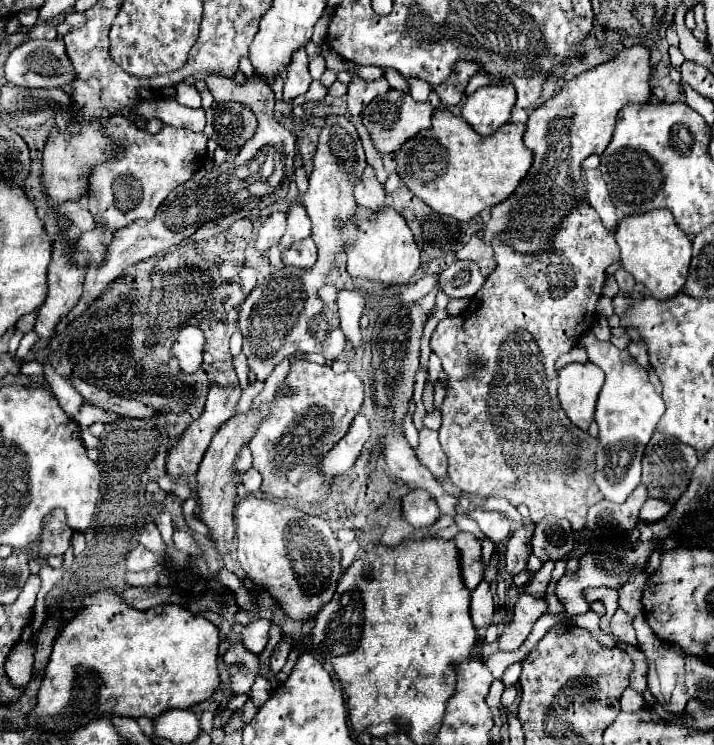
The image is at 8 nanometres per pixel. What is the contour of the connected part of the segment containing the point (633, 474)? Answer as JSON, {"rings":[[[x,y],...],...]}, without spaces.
{"rings":[[[590,334],[582,336],[582,342],[588,350],[588,360],[600,366],[606,374],[606,382],[596,404],[596,422],[600,428],[600,444],[596,450],[596,484],[606,500],[624,502],[640,484],[640,460],[654,434],[656,422],[664,414],[664,402],[660,394],[656,394],[646,368],[638,366],[628,350],[620,350],[612,342],[596,340]]]}

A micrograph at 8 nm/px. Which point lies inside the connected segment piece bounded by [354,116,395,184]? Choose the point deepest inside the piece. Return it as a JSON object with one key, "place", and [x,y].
{"place":[380,162]}

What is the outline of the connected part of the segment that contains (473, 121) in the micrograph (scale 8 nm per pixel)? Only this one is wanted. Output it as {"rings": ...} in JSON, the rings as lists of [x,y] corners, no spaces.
{"rings":[[[482,86],[464,100],[462,118],[480,136],[490,136],[510,120],[514,102],[514,86]]]}

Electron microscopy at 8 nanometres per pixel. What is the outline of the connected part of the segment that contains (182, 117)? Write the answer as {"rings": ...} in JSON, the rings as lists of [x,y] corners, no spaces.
{"rings":[[[160,98],[160,100],[144,100],[136,106],[136,112],[144,116],[146,120],[150,118],[160,118],[164,124],[176,126],[176,128],[186,128],[192,132],[202,132],[204,130],[204,108],[188,108],[178,104],[174,98]]]}

